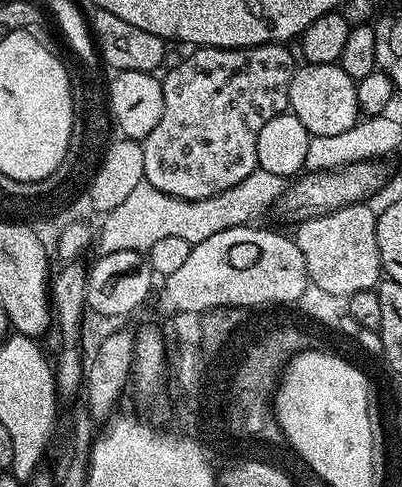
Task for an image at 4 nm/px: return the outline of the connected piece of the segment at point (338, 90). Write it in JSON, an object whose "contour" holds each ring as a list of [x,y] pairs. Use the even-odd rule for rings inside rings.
{"contour":[[[339,64],[298,65],[293,71],[289,89],[289,110],[296,118],[303,120],[303,128],[307,128],[312,137],[336,136],[339,132],[347,132],[347,128],[359,121],[356,81],[347,76]]]}

